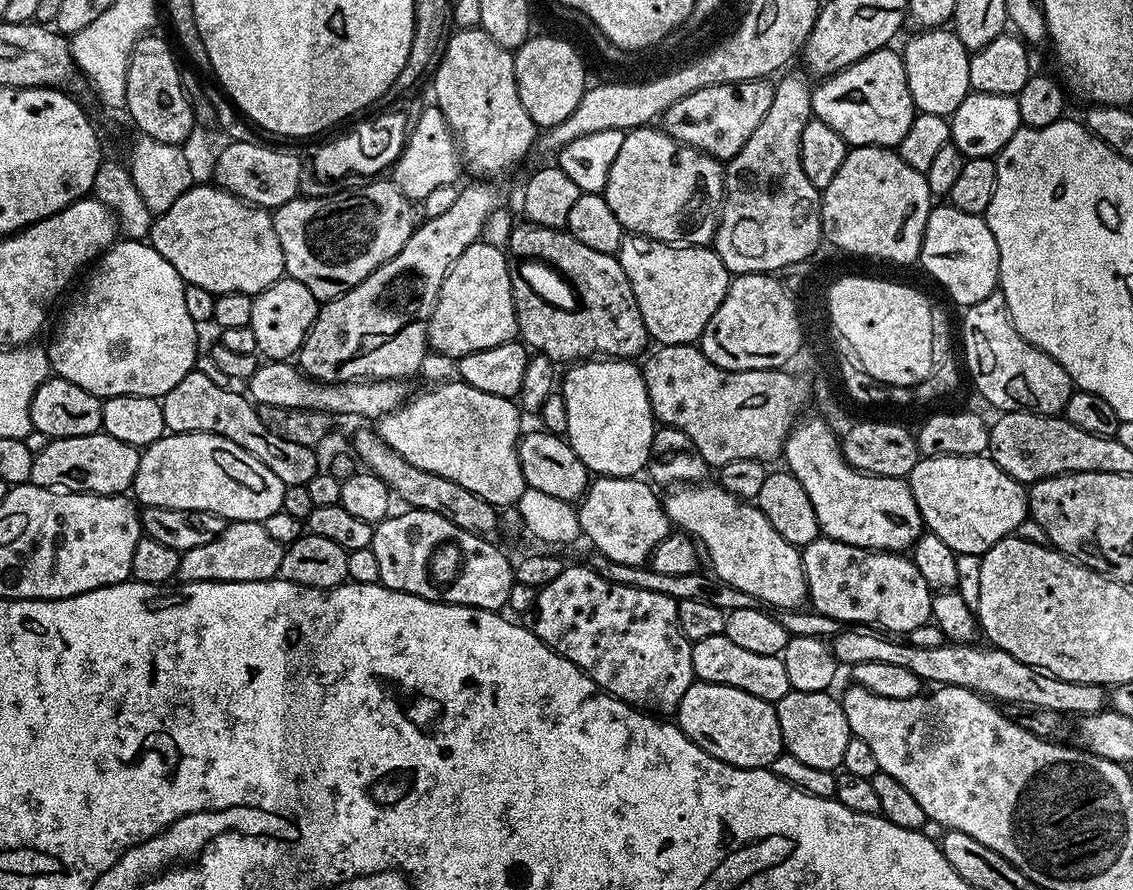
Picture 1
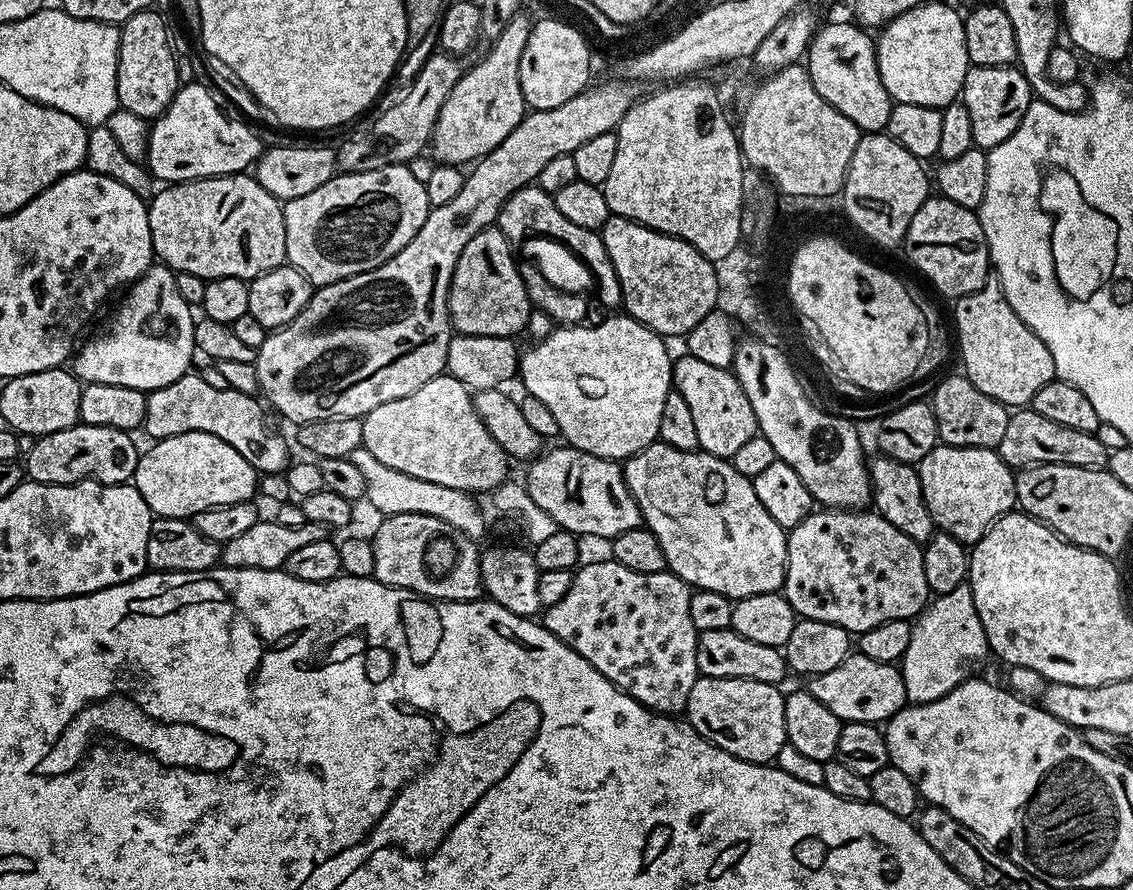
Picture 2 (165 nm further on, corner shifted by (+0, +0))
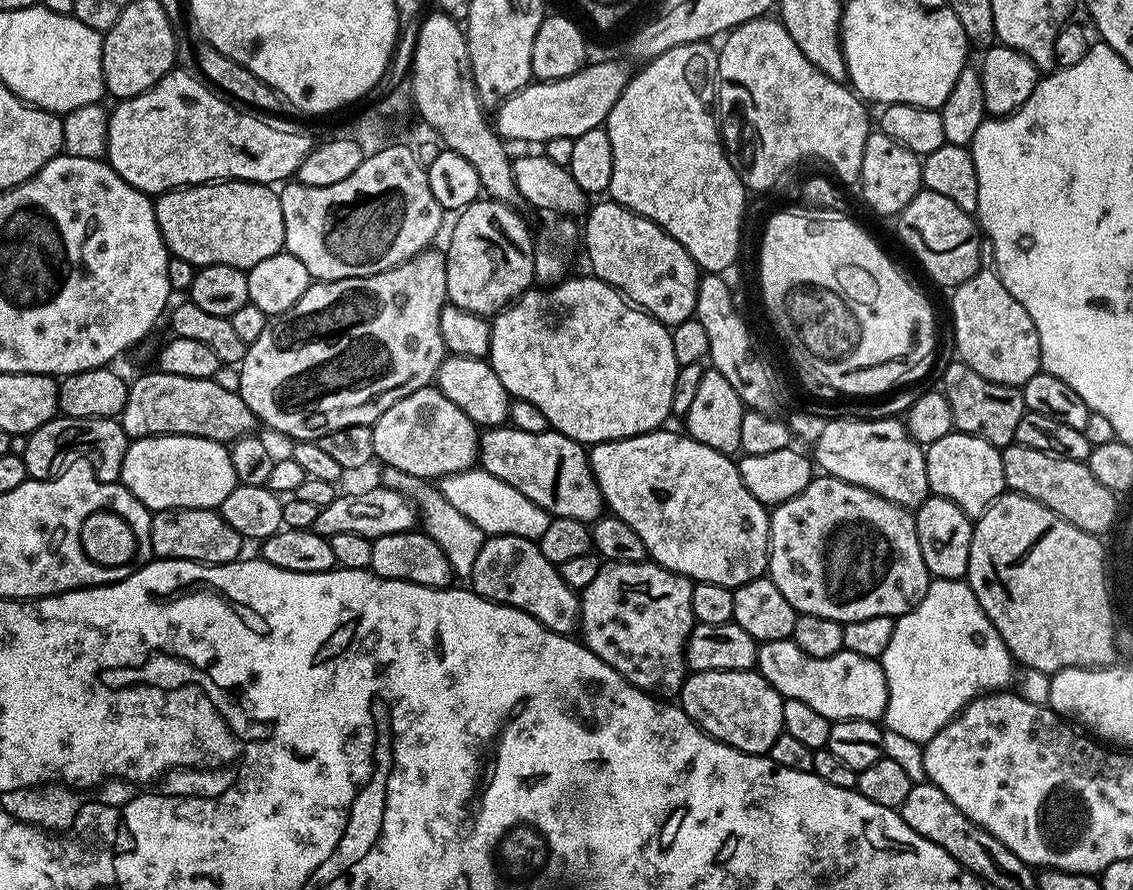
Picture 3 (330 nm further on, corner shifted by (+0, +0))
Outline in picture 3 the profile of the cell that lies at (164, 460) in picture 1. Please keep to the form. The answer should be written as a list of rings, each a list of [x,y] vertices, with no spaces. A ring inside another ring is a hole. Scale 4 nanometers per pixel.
[[[147,436],[129,443],[119,483],[155,514],[171,508],[219,509],[238,481],[227,443],[197,436]]]

